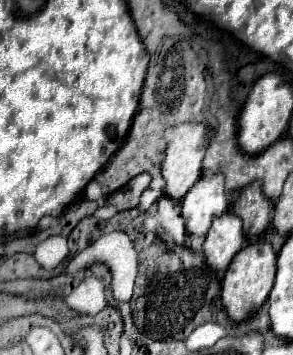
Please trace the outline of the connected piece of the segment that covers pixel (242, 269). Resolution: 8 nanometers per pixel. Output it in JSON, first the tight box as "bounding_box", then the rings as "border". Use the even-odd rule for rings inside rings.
{"bounding_box":[222,241,276,323],"border":[[[256,241],[250,243],[246,249],[242,249],[236,259],[232,259],[230,267],[226,269],[224,281],[222,281],[222,305],[230,317],[232,323],[240,323],[254,315],[264,301],[268,299],[274,283],[274,273],[276,273],[276,255],[266,241]]]}

